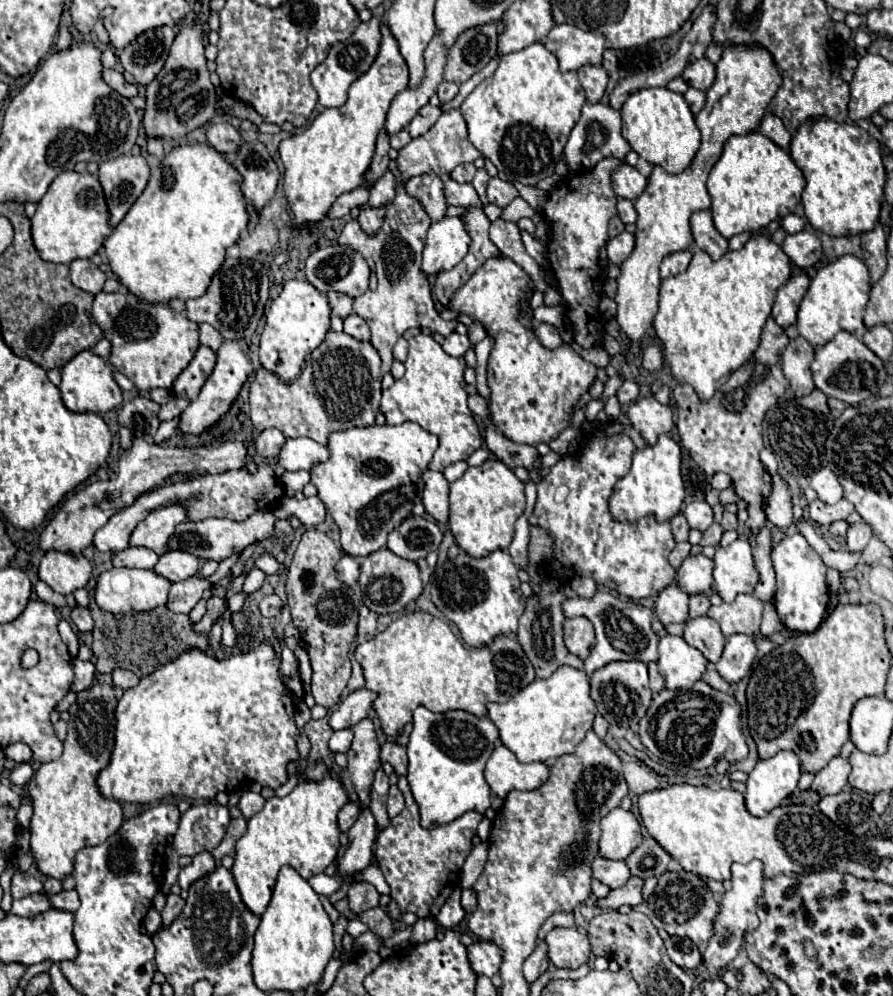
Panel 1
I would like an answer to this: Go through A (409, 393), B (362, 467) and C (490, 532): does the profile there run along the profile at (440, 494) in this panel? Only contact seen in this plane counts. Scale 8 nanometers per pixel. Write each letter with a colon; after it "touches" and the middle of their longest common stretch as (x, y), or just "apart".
A: touches (435, 470)
B: touches (423, 483)
C: touches (448, 503)

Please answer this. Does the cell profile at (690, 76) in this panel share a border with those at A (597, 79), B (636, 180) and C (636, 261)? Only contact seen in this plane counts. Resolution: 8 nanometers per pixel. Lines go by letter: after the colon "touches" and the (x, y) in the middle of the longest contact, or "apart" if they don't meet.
A: apart
B: apart
C: touches (713, 80)

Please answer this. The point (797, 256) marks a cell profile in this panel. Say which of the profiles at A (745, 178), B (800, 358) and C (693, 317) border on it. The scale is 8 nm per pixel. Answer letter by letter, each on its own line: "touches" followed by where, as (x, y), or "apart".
A: apart
B: apart
C: touches (786, 254)

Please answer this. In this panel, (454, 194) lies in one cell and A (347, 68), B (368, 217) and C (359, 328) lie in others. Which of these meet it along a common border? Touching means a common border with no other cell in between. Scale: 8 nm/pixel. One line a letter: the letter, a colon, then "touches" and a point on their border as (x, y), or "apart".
A: apart
B: apart
C: apart

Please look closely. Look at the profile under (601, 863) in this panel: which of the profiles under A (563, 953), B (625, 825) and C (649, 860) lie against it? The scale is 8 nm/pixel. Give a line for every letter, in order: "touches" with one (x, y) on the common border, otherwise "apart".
A: apart
B: touches (611, 859)
C: touches (628, 868)

